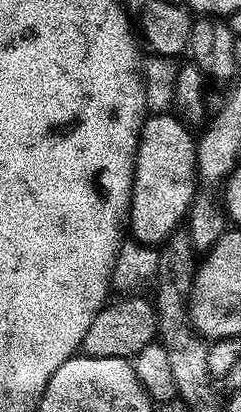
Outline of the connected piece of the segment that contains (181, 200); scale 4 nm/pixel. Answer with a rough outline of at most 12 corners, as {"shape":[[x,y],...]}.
{"shape":[[142,123],[128,230],[162,244],[196,197],[196,138]]}

